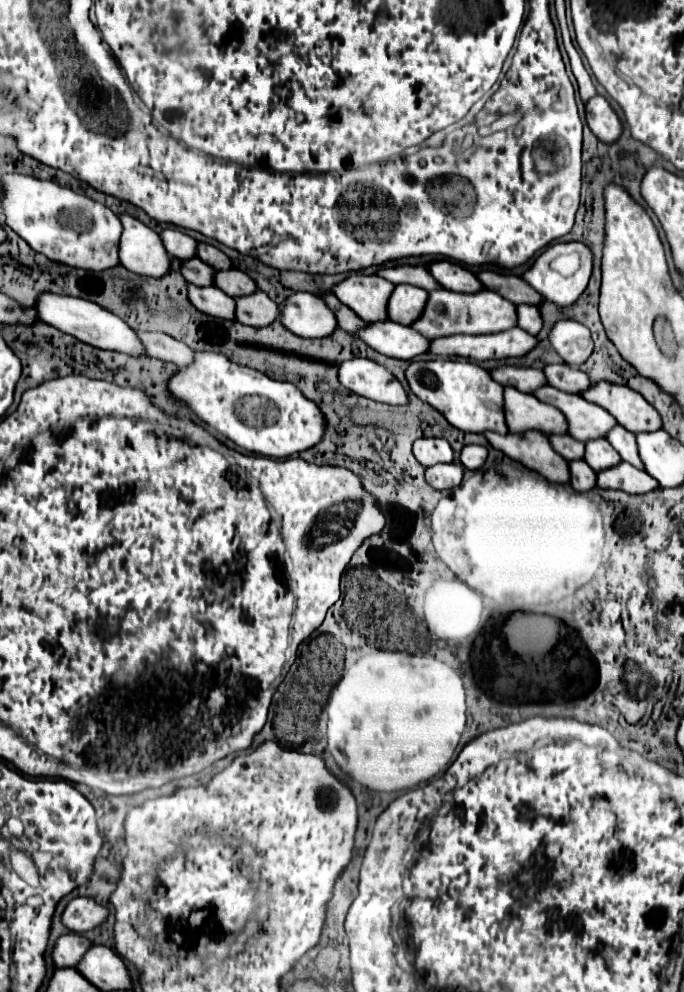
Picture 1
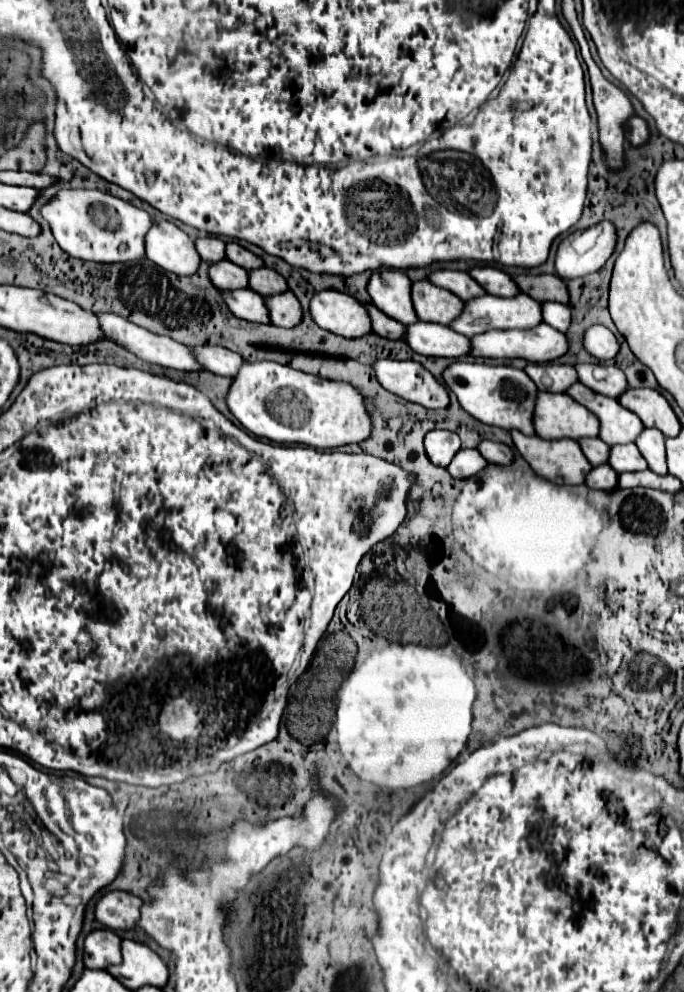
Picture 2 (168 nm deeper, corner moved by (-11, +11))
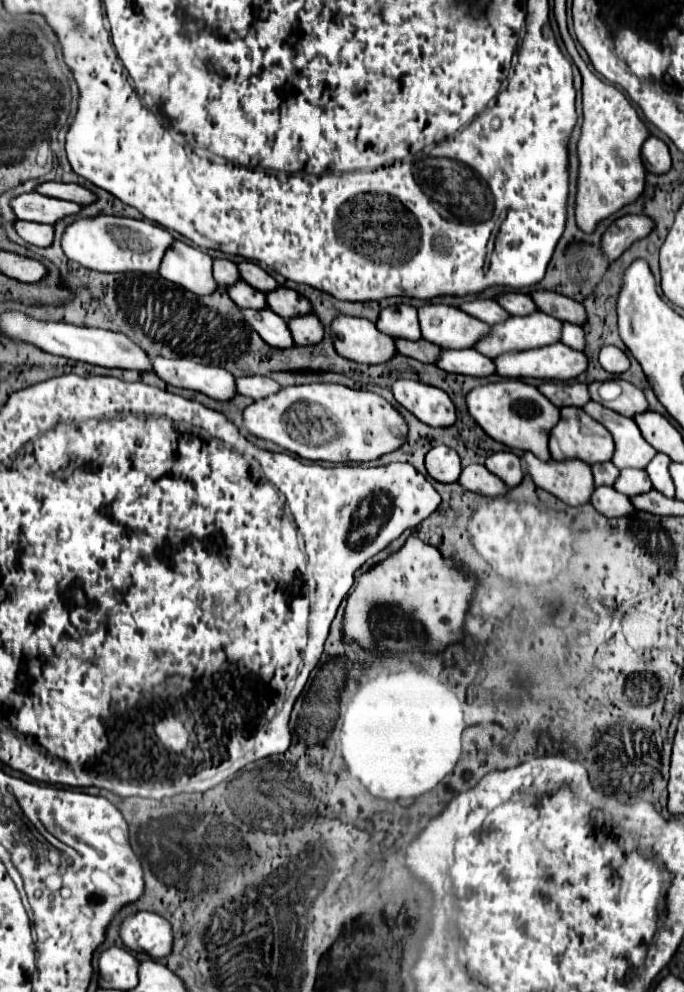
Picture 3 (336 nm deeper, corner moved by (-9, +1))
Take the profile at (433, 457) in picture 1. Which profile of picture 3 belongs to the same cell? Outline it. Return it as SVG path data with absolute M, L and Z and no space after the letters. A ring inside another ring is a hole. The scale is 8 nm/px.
M437 445L425 455L425 467L427 467L427 473L441 483L455 483L461 473L457 451L445 445Z

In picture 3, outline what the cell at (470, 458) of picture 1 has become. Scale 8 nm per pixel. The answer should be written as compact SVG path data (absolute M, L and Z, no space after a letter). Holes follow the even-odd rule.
M501 451L501 453L493 453L491 457L487 457L485 467L495 473L499 479L503 479L503 483L507 487L515 487L521 483L523 479L523 469L521 469L521 461L515 453L509 451Z

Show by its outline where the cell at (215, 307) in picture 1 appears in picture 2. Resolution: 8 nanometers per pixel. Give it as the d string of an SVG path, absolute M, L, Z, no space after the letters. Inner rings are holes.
M235 289L235 291L221 291L221 295L225 297L225 303L235 317L253 323L267 323L267 325L271 323L267 317L265 299L259 297L259 293L251 289Z

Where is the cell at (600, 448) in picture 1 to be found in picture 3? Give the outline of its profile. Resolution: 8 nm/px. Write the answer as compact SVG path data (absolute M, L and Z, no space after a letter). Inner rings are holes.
M621 469L615 485L613 485L619 493L629 495L639 495L641 491L649 491L653 489L653 485L649 483L649 475L645 473L645 469Z

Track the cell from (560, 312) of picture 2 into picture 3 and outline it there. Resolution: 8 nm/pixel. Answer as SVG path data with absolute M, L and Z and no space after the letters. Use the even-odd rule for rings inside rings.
M563 323L563 329L561 329L561 343L569 345L571 349L579 349L583 351L583 331L581 331L581 325L573 325L573 323Z

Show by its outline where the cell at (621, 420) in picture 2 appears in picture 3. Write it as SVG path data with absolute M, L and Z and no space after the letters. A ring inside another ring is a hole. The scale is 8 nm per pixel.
M589 401L583 411L599 421L601 425L607 427L607 431L613 435L615 441L615 453L613 453L613 465L617 469L621 467L635 467L635 469L645 469L645 463L653 459L657 453L639 433L639 427L635 425L633 419L617 415L615 411Z

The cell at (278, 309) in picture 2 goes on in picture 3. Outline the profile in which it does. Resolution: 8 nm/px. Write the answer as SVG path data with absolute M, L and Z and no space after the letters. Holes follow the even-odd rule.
M295 315L287 319L287 327L297 345L319 343L323 339L323 327L315 315Z

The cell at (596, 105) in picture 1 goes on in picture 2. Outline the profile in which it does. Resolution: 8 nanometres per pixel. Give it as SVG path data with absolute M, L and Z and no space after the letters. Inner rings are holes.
M631 117L625 125L627 129L627 141L633 145L633 147L639 147L639 145L645 145L647 143L647 137L649 137L649 127L647 123L641 119L641 117Z

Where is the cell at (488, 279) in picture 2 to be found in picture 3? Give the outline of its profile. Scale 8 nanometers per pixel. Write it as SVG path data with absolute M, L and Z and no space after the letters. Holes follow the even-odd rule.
M503 293L497 297L497 303L511 315L529 315L529 311L535 311L533 299L523 293Z

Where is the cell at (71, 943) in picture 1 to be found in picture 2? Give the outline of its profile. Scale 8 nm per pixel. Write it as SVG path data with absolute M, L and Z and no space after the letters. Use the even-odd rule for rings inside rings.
M97 929L85 937L87 969L107 969L107 965L119 965L121 961L121 937L111 929Z

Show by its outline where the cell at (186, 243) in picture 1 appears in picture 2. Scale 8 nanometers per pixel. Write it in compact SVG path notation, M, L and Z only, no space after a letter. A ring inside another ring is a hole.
M203 237L195 241L195 247L203 261L207 263L219 263L225 259L225 241L219 237Z

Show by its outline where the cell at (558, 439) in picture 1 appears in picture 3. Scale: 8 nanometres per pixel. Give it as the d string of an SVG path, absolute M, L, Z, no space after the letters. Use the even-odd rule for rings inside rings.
M611 461L607 463L595 463L591 465L593 477L595 477L595 485L613 485L613 479L617 479L617 467L613 467Z

